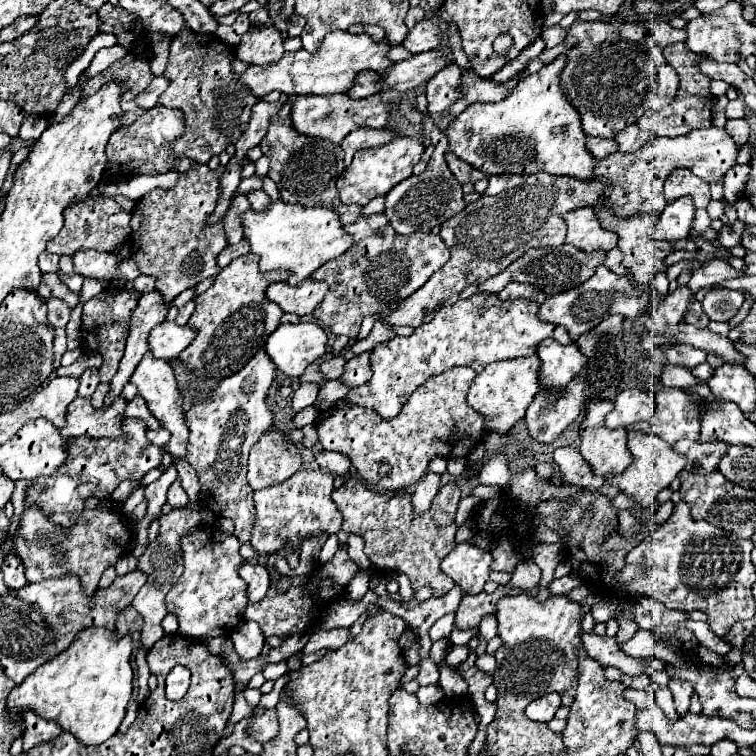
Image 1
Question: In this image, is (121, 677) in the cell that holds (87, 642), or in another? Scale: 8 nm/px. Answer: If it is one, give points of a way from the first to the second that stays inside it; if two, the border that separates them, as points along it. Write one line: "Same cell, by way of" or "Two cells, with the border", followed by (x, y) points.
Same cell, by way of (101, 662)

